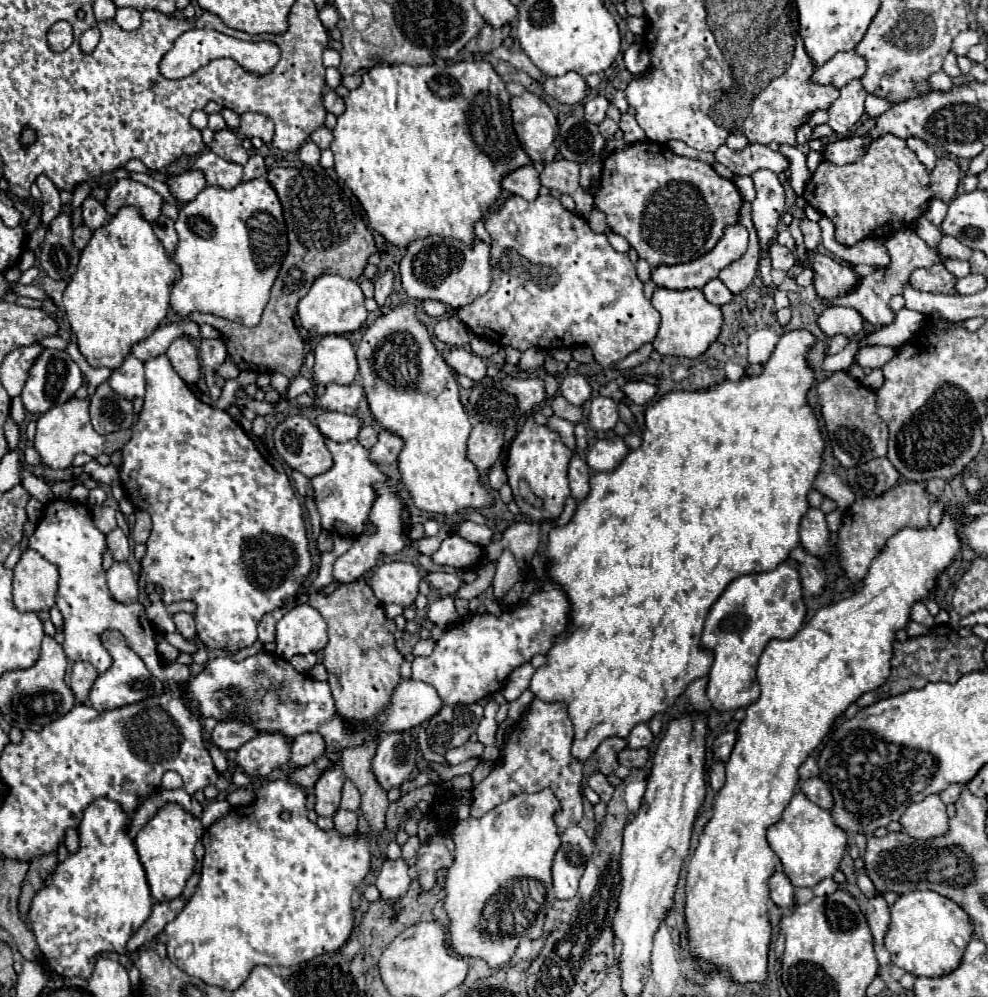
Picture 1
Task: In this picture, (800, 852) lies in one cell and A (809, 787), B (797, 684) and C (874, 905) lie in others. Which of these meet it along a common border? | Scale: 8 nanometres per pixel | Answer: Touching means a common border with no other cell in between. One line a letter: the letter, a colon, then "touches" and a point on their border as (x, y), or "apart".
A: touches (813, 801)
B: touches (776, 823)
C: apart

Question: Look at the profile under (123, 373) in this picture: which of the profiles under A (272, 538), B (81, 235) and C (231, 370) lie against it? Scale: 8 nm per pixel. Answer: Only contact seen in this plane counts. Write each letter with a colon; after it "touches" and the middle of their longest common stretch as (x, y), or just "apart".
A: touches (144, 379)
B: apart
C: apart

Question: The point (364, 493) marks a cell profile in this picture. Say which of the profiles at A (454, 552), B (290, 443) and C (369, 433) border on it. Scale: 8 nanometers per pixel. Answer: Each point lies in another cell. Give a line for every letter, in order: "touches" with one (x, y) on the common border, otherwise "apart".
A: apart
B: touches (331, 458)
C: touches (362, 445)

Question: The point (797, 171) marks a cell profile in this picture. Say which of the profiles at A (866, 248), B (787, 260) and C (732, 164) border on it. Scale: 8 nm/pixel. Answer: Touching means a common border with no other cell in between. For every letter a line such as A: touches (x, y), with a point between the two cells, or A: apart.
A: apart
B: apart
C: touches (787, 159)

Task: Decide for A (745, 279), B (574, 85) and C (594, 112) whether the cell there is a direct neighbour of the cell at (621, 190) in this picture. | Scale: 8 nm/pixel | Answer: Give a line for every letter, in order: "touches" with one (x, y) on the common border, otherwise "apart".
A: touches (739, 211)
B: apart
C: apart

